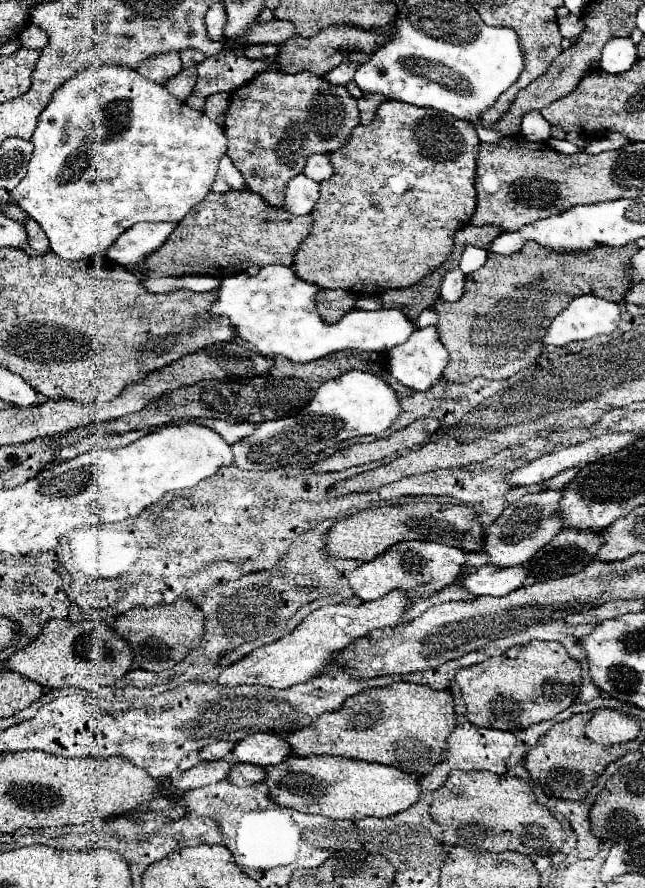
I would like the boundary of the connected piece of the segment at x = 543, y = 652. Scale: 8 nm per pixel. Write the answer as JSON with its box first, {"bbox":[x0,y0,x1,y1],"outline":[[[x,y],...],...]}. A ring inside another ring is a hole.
{"bbox":[455,642,581,730],"outline":[[[529,642],[513,646],[501,656],[457,670],[455,682],[461,688],[463,704],[467,708],[465,716],[471,724],[499,730],[521,730],[551,720],[575,702],[581,684],[581,666],[569,658],[559,642]]]}

